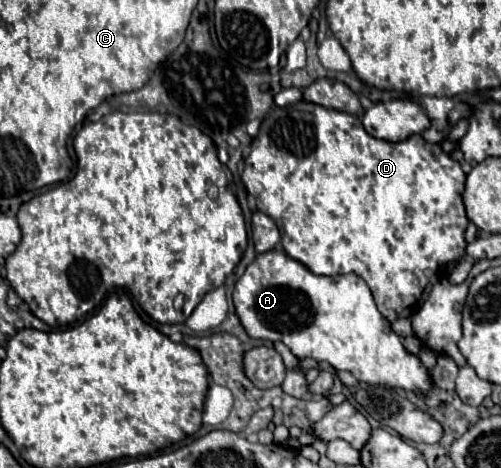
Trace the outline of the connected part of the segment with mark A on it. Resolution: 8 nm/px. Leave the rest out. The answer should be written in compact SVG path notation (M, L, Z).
M283 249L265 251L239 277L233 303L247 335L261 341L283 341L299 359L313 357L337 371L351 371L361 383L401 387L413 393L431 389L421 361L407 353L403 339L379 313L373 295L359 275L315 275Z

